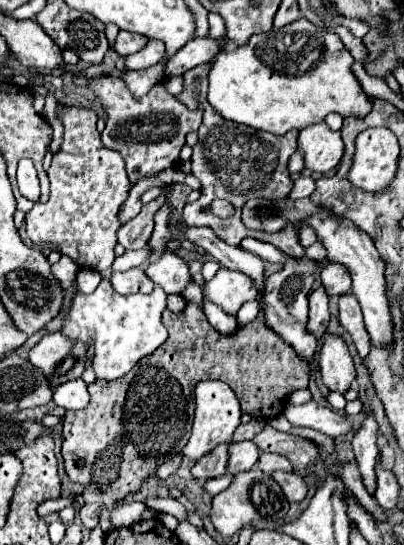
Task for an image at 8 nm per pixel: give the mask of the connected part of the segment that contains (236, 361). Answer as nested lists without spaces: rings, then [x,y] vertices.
[[[189,302],[187,308],[179,314],[167,310],[167,314],[163,314],[163,324],[169,330],[169,338],[163,346],[159,346],[159,350],[155,350],[147,358],[141,358],[123,378],[111,382],[97,380],[89,384],[89,406],[69,412],[63,418],[65,472],[71,482],[83,484],[85,488],[81,492],[85,500],[85,506],[81,508],[81,522],[87,528],[97,526],[101,510],[115,508],[125,496],[137,492],[147,482],[147,478],[155,476],[159,464],[167,462],[171,456],[183,450],[191,434],[193,410],[173,410],[173,400],[175,404],[187,408],[189,400],[195,400],[193,392],[201,380],[223,380],[225,384],[229,384],[231,390],[239,396],[241,410],[249,412],[255,418],[277,416],[285,406],[285,396],[293,390],[307,388],[309,384],[309,362],[305,362],[289,344],[285,344],[279,334],[267,330],[267,326],[259,322],[259,318],[239,328],[233,336],[223,336],[211,328],[203,310],[197,304]]]

